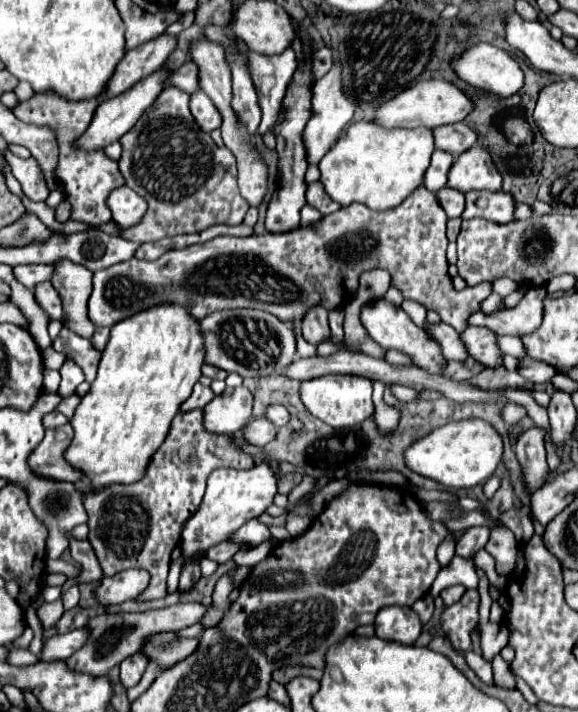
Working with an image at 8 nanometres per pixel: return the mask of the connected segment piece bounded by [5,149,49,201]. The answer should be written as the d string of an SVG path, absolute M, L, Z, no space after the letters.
M5 149L5 159L7 159L15 179L21 183L23 193L31 201L45 201L49 197L49 189L47 189L45 177L43 177L43 173L37 167L37 161L33 157L31 159L21 159L15 153L11 153L9 149Z

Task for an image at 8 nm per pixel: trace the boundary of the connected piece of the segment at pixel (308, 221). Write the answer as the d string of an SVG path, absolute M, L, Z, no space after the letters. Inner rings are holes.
M305 205L301 209L301 225L303 227L309 227L309 225L313 225L319 219L321 219L321 213L317 213L317 209L313 209L311 205Z

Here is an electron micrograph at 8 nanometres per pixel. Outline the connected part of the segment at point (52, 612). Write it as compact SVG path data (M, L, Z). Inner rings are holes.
M62 597L54 602L44 602L43 605L37 610L37 616L43 624L43 630L46 631L51 627L45 626L45 620L50 618L48 617L62 617L65 609L62 603Z

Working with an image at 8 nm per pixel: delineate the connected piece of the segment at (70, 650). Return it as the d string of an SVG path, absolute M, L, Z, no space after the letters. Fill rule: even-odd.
M85 627L81 629L75 629L75 631L69 631L65 635L51 635L43 641L43 649L41 649L41 655L39 659L41 661L59 661L59 659L67 659L71 657L77 649L81 649L87 641L87 635L89 631Z

